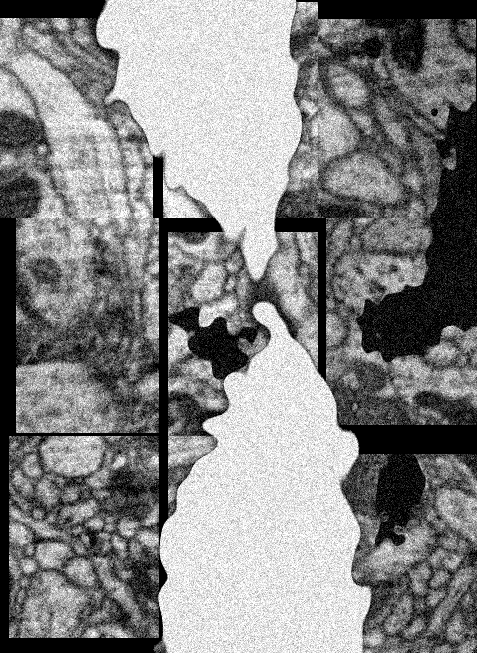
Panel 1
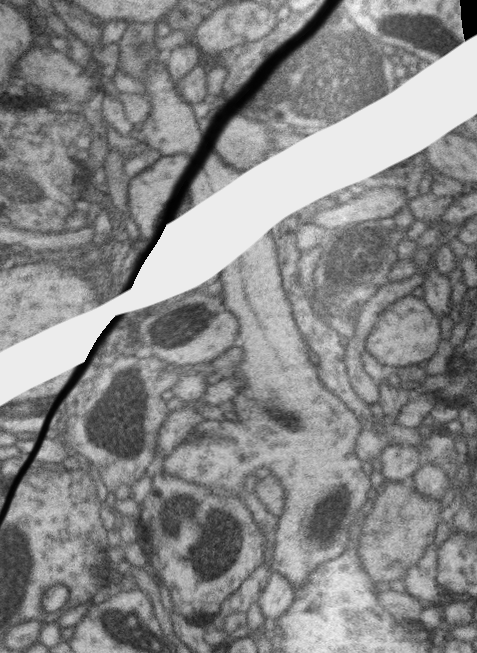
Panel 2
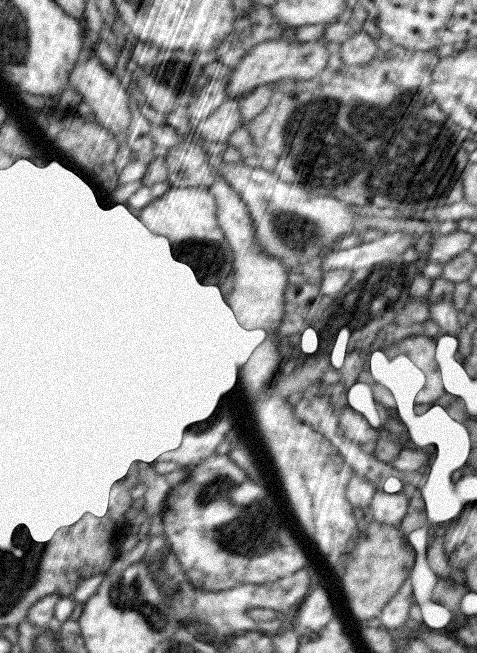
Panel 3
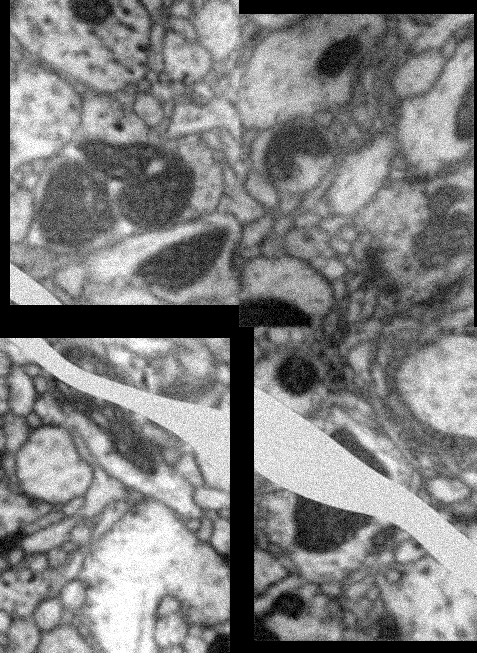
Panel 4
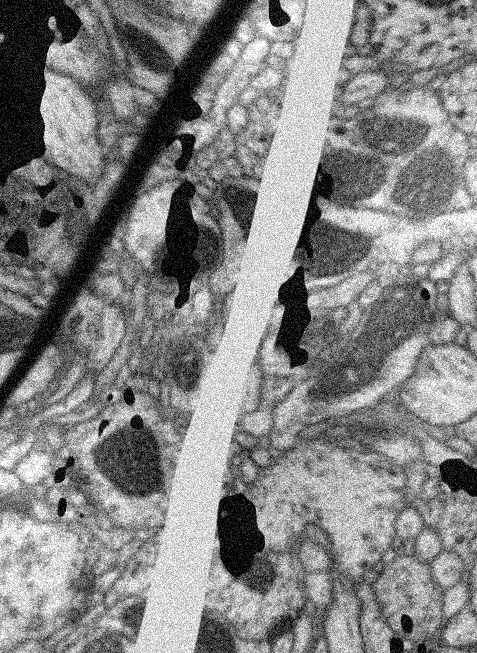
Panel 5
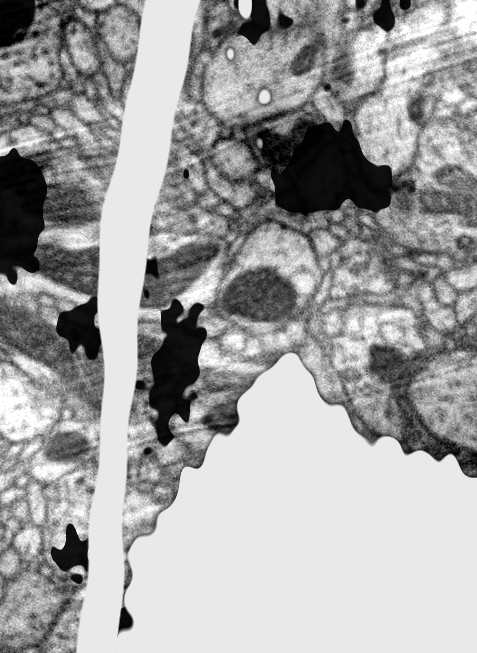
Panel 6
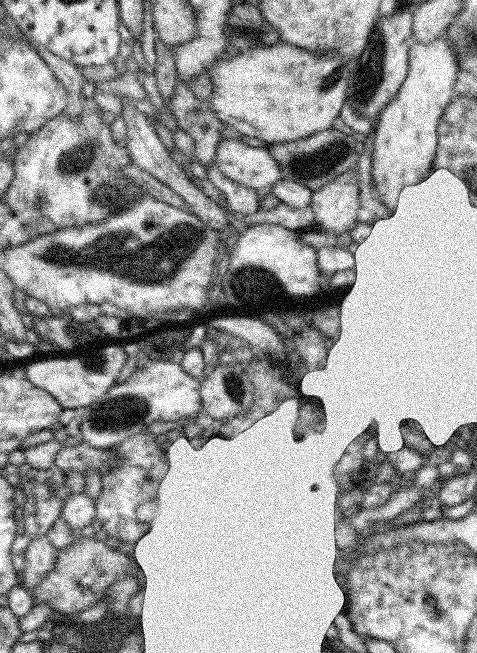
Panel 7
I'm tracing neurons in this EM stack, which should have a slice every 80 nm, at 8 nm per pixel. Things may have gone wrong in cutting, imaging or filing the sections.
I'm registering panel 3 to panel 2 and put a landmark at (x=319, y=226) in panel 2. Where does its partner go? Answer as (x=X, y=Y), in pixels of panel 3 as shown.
(x=345, y=266)

